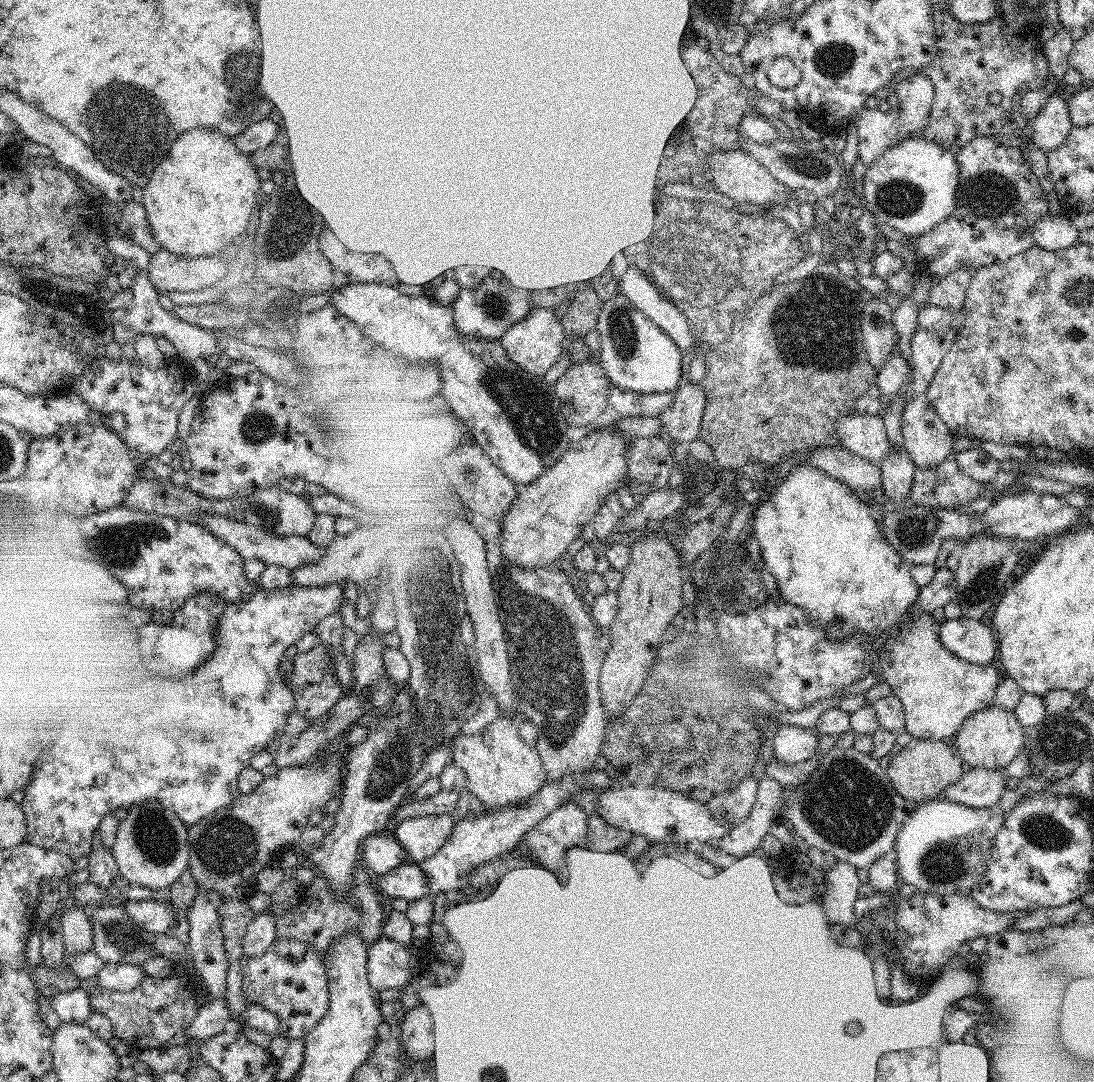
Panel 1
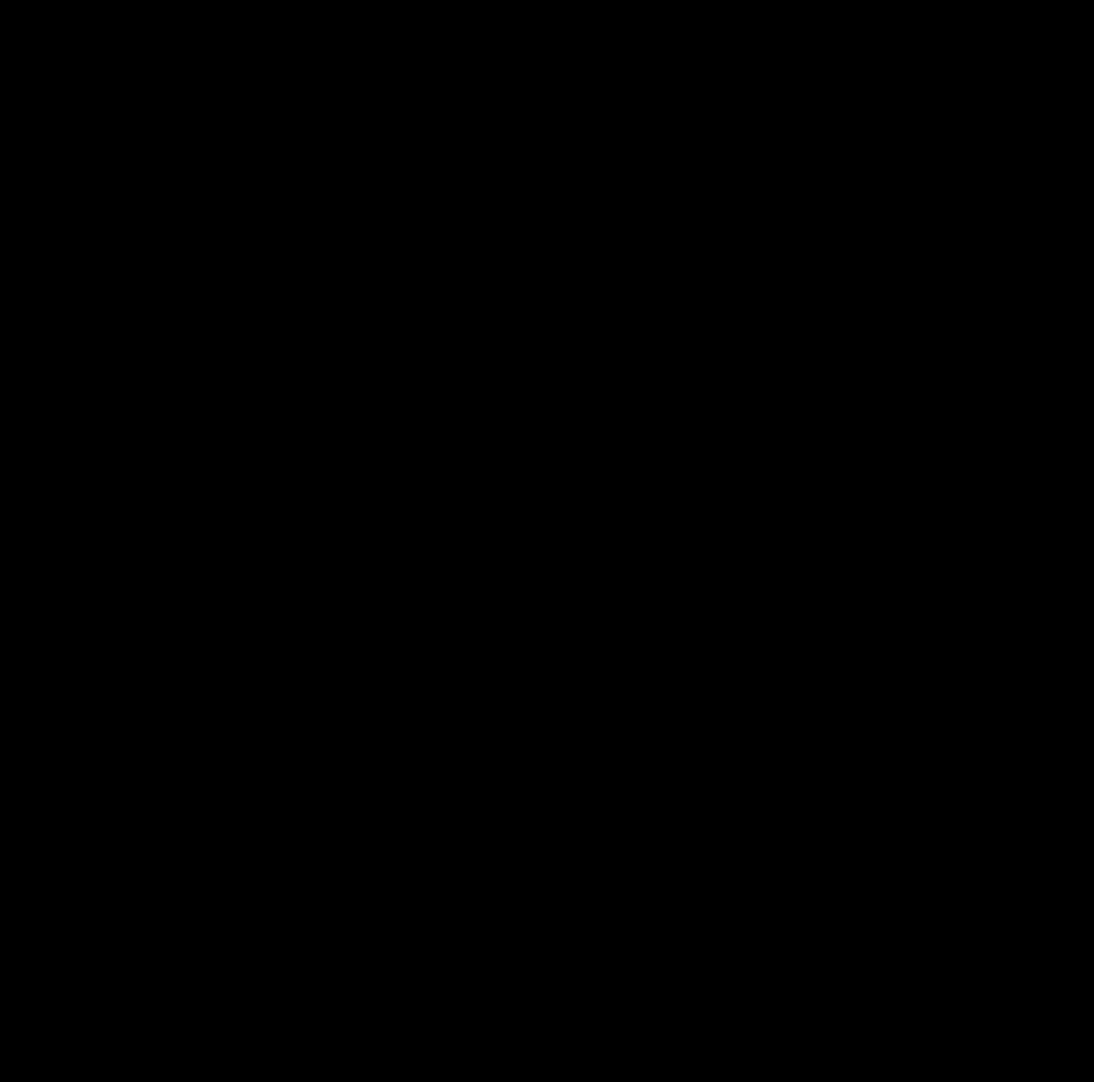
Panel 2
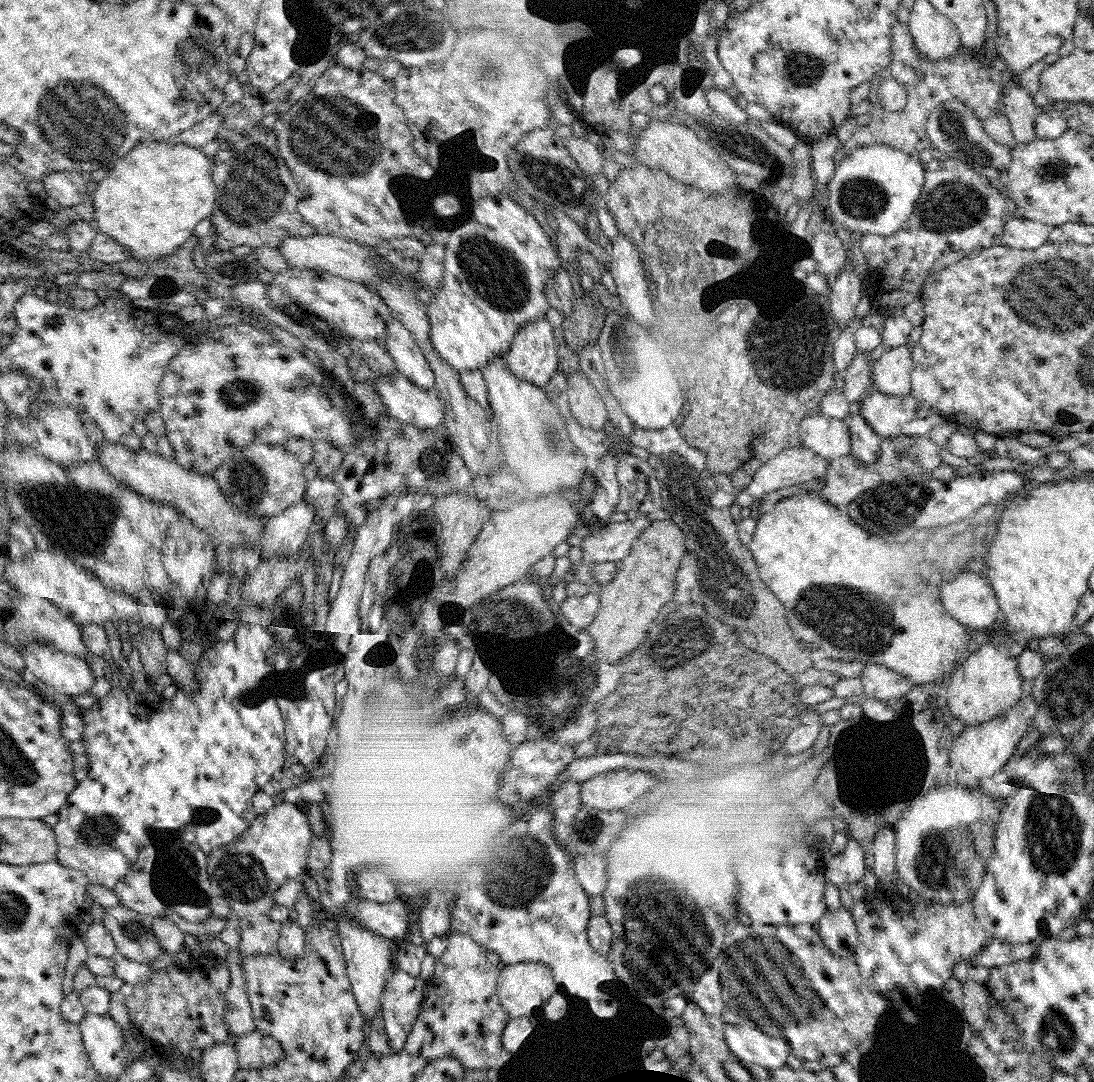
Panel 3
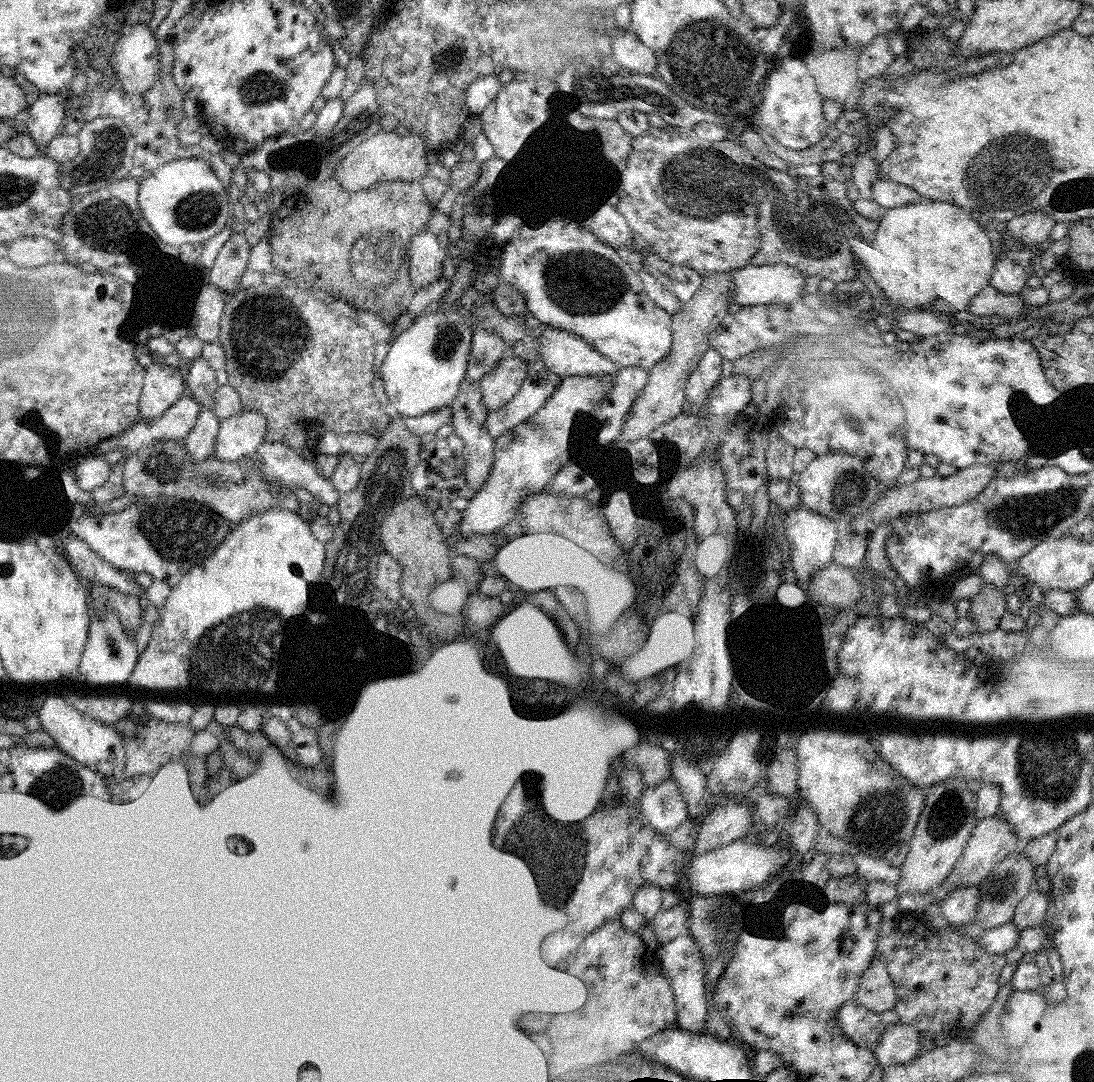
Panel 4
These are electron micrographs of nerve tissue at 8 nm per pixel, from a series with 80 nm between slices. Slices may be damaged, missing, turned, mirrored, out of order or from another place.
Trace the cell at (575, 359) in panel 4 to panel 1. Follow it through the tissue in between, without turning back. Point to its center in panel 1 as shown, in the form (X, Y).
(536, 343)

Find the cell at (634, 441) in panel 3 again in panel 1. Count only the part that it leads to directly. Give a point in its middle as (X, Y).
(683, 419)

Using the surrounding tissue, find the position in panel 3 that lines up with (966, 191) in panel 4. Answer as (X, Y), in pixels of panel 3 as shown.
(124, 141)

